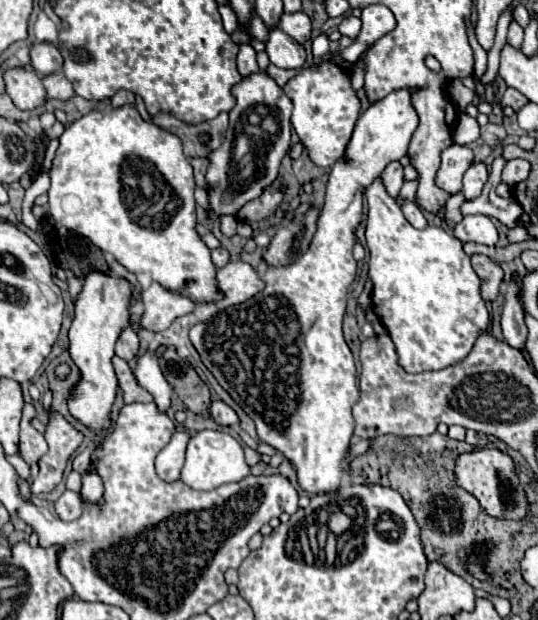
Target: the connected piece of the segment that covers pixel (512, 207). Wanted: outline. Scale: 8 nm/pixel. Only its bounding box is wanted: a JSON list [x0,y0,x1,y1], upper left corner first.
[462,156,522,228]

